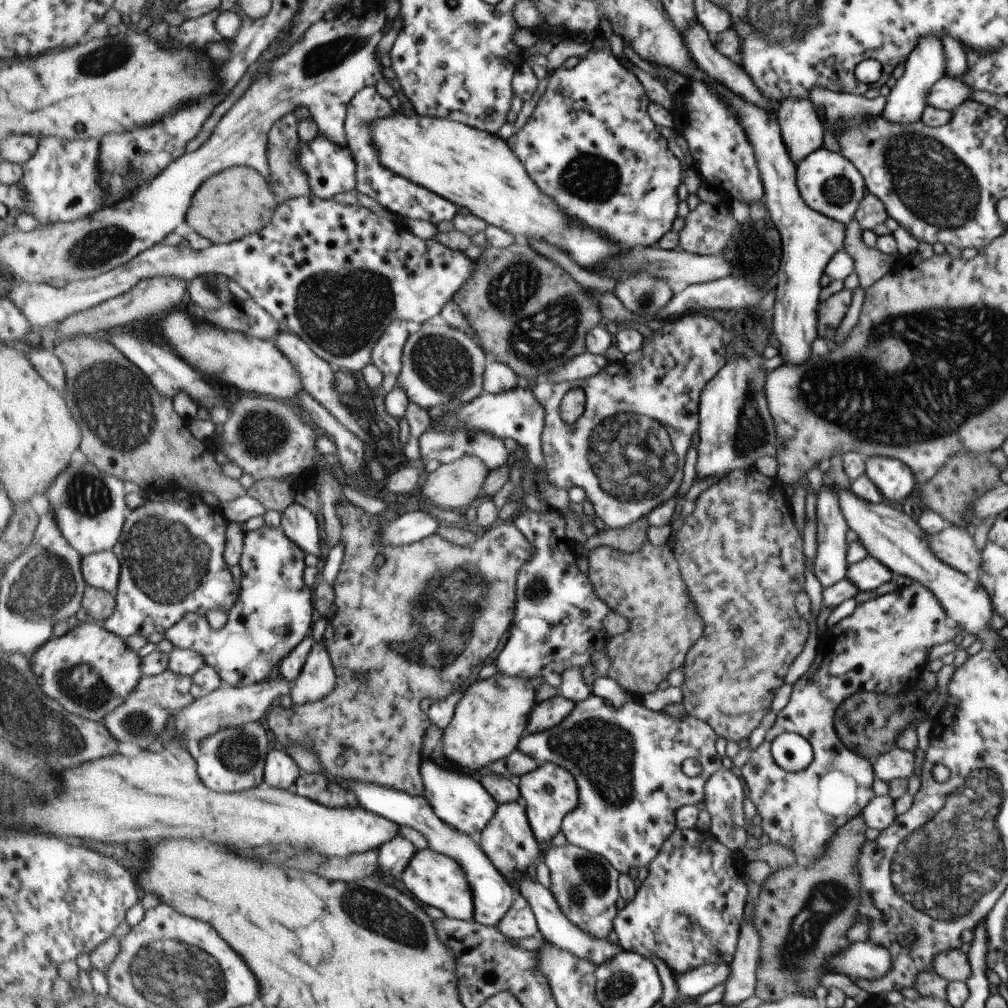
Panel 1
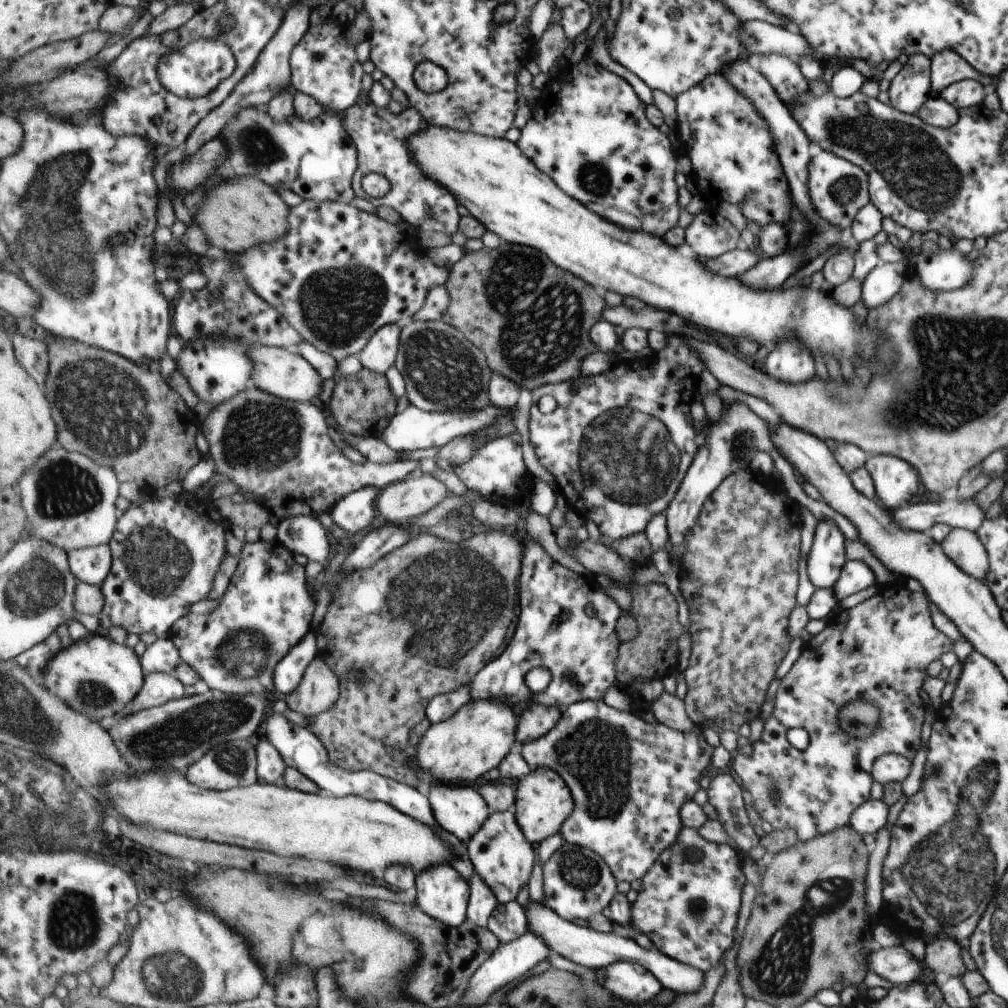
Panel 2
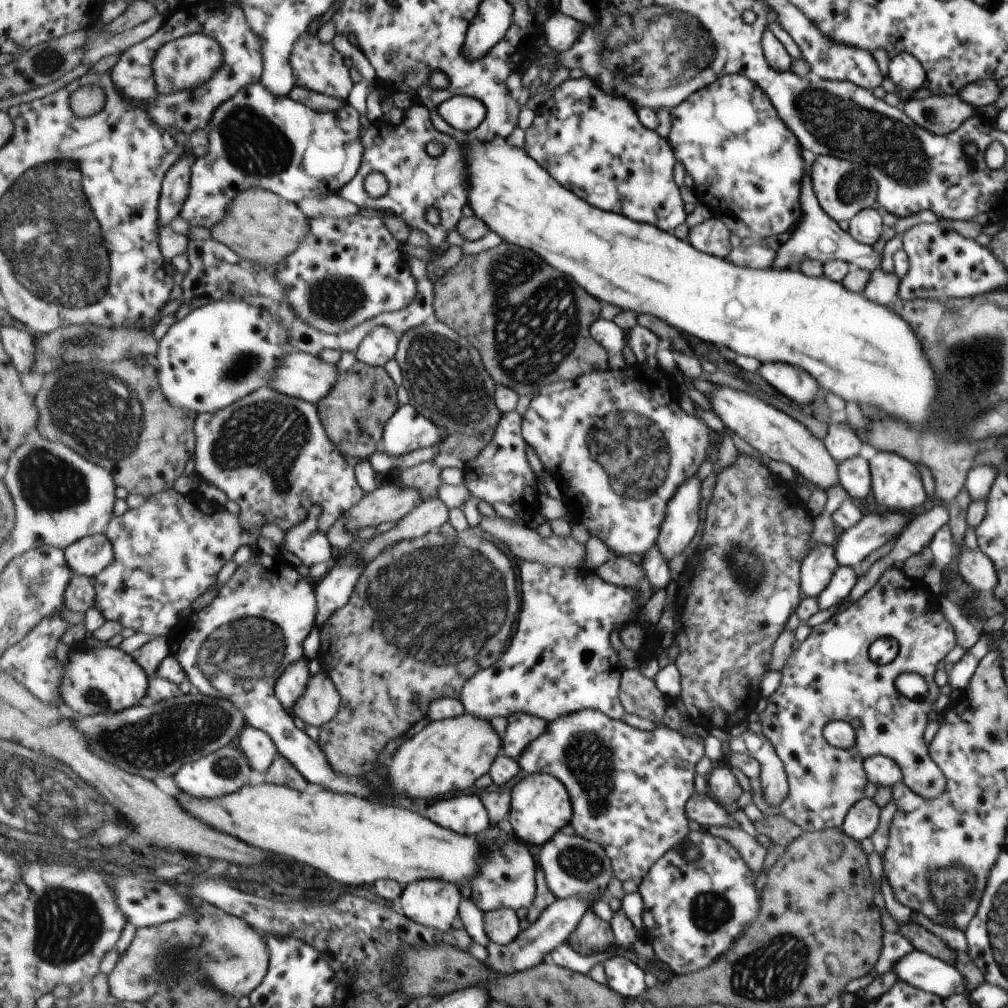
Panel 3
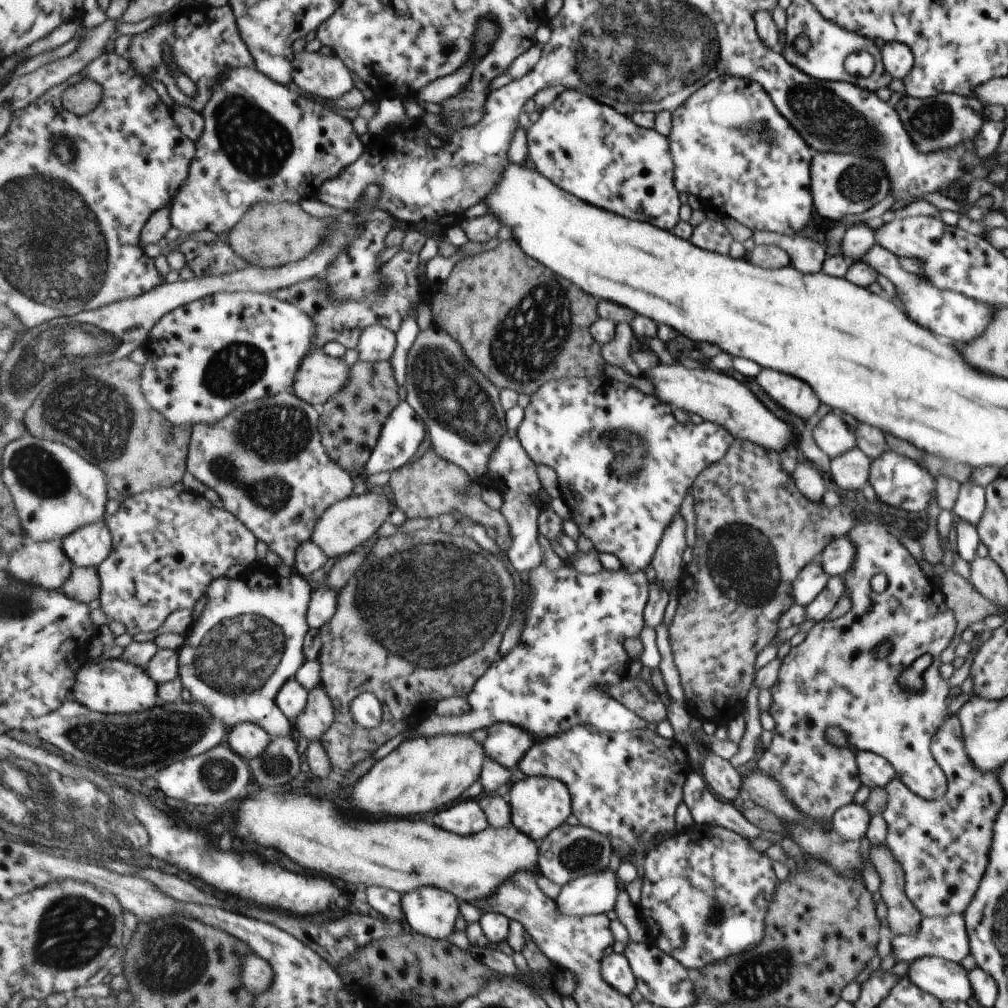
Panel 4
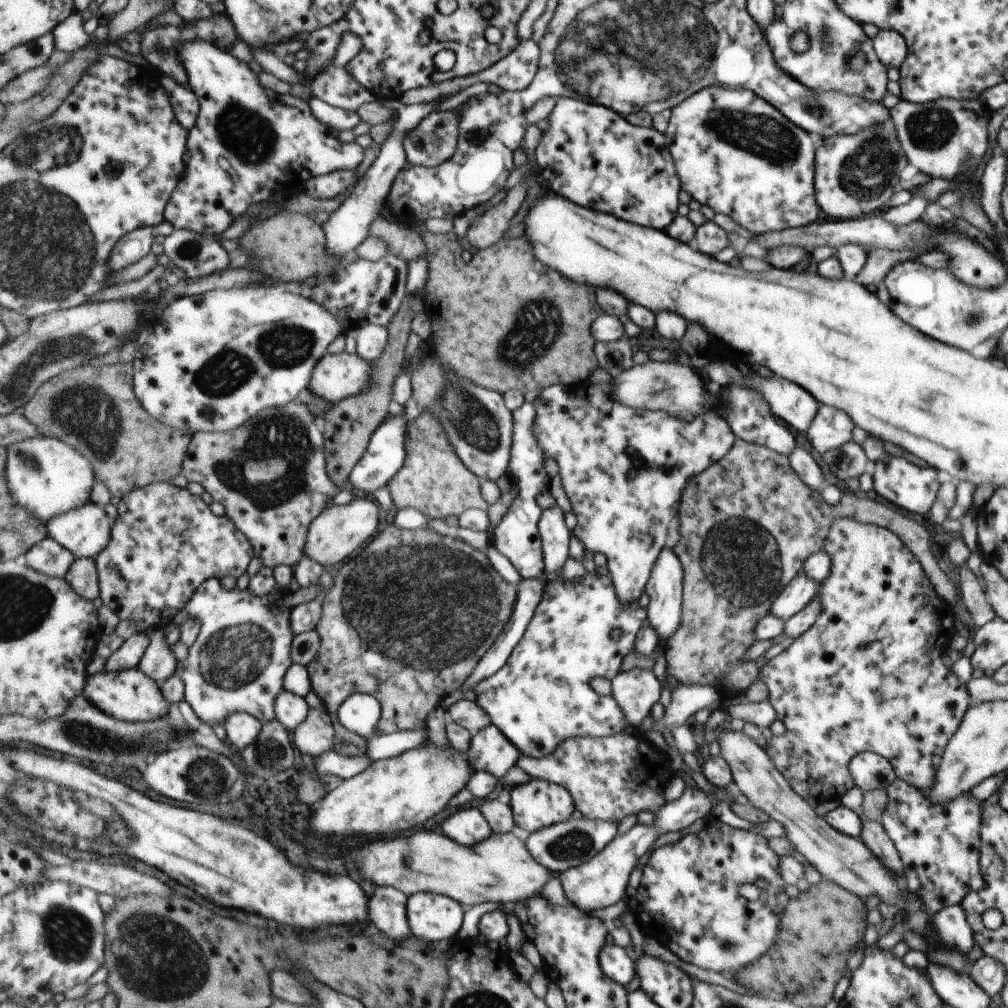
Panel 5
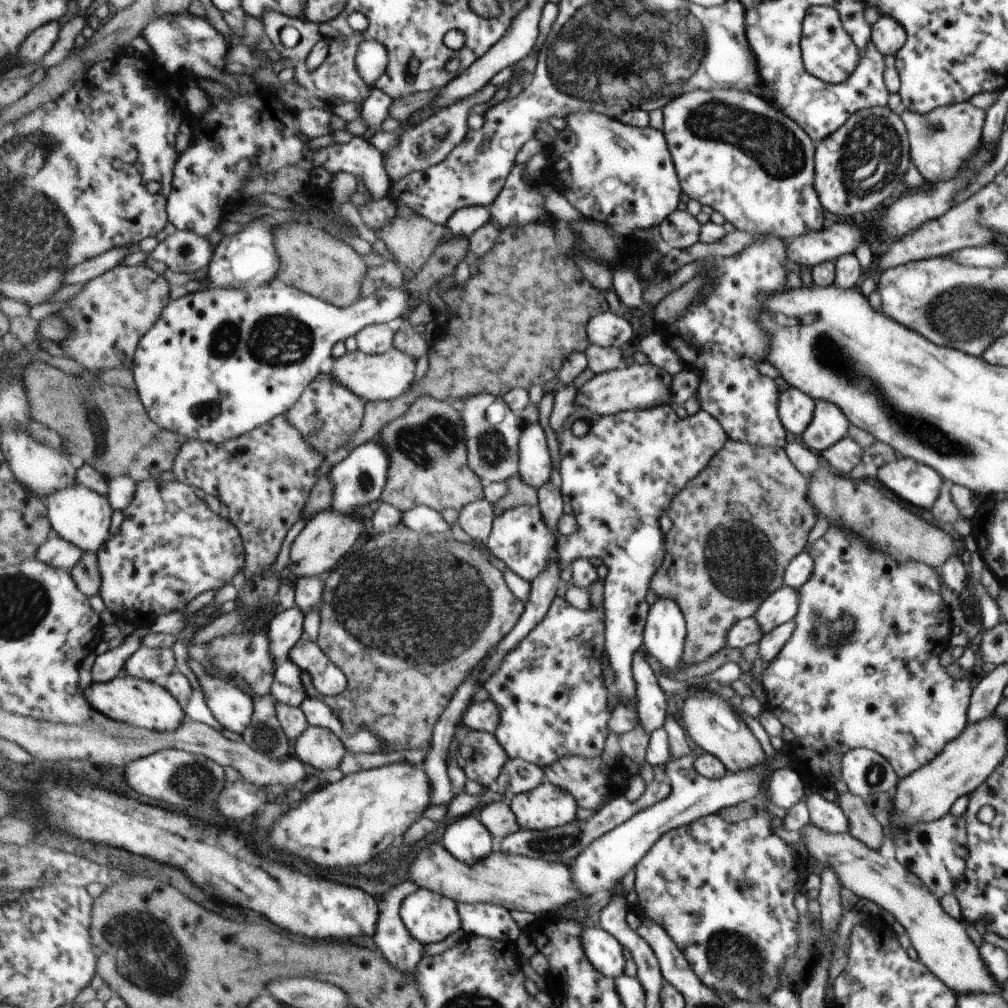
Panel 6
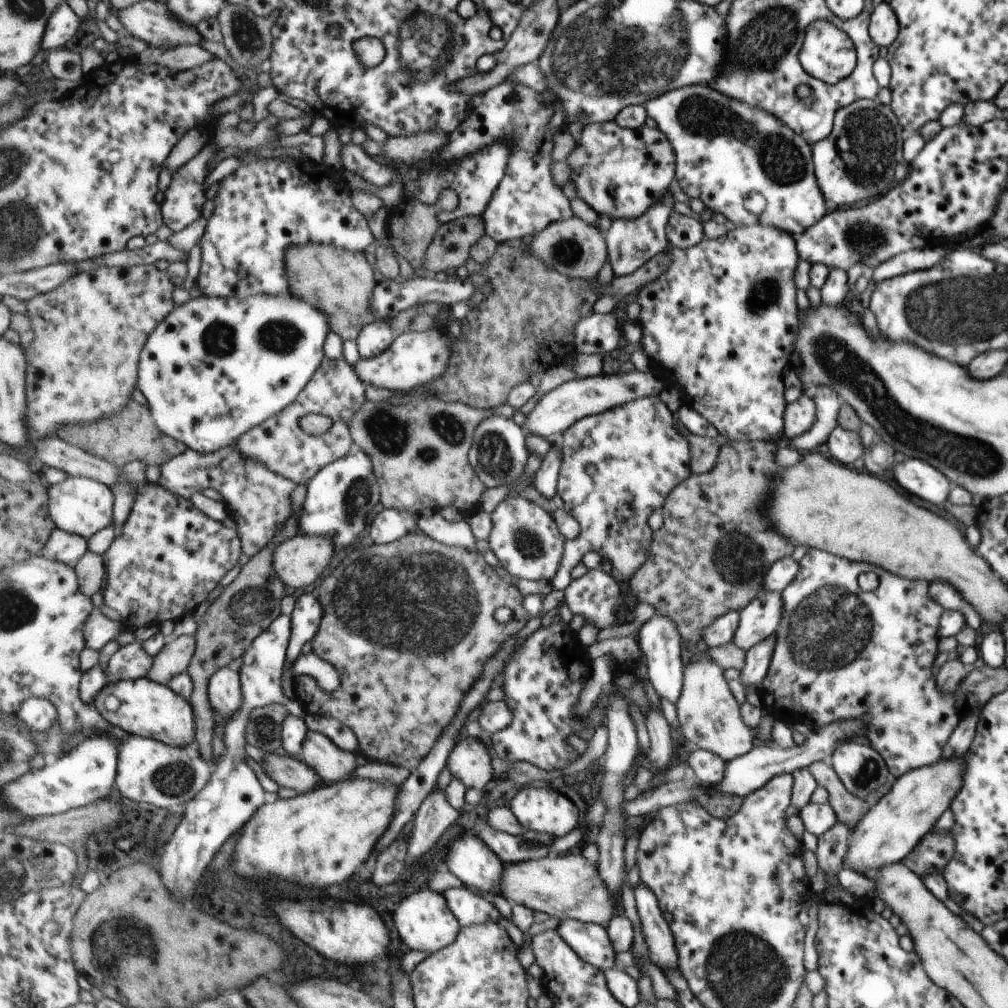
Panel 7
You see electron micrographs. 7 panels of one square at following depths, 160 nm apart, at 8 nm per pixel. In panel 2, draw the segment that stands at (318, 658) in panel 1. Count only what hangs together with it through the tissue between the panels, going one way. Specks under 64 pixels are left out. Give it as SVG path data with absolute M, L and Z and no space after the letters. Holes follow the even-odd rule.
M317 656L307 667L299 688L285 696L287 705L306 717L328 712L339 700L340 682L329 663Z

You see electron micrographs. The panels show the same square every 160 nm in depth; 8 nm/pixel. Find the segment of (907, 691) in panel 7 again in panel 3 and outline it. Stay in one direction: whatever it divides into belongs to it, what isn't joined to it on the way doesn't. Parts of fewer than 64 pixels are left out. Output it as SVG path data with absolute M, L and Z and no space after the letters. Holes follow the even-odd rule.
M886 568L879 580L856 602L847 605L826 622L812 626L804 642L791 651L784 666L779 669L779 684L767 697L767 707L758 714L761 732L782 762L788 782L786 798L776 807L769 806L763 800L758 777L760 766L755 758L733 752L725 762L728 766L739 768L748 778L751 803L763 816L785 817L808 833L839 828L853 804L864 798L867 776L863 764L865 759L873 755L885 755L896 761L903 773L902 783L917 796L932 799L943 794L946 778L937 764L927 756L923 728L927 724L927 712L939 696L939 688L933 682L935 664L955 646L955 639L956 633L953 632L951 622L937 610L937 604L929 600L925 588L919 586L917 577L911 580L892 568ZM878 638L892 638L898 644L896 655L889 664L875 664L869 660L868 646ZM901 673L917 673L925 681L927 690L923 702L908 699L895 688L894 680ZM831 721L846 722L854 730L854 744L851 748L836 749L823 738L823 727Z

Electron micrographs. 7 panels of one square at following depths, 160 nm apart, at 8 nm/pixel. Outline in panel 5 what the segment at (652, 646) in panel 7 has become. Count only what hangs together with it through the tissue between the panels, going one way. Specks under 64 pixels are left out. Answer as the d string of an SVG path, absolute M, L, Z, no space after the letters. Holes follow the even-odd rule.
M665 548L661 564L653 568L653 580L649 580L649 604L646 607L647 625L666 642L679 628L681 614L681 566L671 549Z

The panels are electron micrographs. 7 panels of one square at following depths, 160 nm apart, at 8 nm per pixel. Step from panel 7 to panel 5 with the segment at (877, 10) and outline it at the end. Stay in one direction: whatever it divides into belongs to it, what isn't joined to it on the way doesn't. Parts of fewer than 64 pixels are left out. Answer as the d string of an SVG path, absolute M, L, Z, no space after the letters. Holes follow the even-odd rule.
M879 29L871 40L872 50L883 66L899 69L907 56L907 46L903 38L893 30Z

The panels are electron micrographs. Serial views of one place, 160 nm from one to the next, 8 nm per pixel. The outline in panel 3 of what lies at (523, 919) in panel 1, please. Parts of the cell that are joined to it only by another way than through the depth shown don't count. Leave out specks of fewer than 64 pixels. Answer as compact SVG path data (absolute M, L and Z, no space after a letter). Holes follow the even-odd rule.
M501 907L484 913L485 930L489 940L502 945L513 942L521 932L519 916L511 907Z

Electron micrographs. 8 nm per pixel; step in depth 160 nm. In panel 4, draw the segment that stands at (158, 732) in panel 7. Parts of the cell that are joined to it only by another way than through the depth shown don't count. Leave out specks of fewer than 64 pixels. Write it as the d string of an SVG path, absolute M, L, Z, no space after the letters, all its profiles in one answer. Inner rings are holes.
M123 658L87 662L84 660L76 672L71 697L100 713L136 713L157 706L159 690L160 685L146 669Z

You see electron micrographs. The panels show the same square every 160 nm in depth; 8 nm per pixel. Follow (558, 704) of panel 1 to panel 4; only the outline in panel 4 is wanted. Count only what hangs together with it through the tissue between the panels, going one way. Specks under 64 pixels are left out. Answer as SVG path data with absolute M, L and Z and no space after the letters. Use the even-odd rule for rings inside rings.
M503 723L488 729L483 744L489 758L514 771L521 760L528 755L535 741L527 730Z

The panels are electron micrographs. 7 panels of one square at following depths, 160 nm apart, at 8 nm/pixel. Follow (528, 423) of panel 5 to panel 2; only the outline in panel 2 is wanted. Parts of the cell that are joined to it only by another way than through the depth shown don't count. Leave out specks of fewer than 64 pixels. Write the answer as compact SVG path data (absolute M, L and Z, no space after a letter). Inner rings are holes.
M499 437L489 441L479 447L467 462L452 466L457 476L465 482L469 489L479 491L480 499L489 500L503 507L514 508L522 504L521 500L526 493L530 499L530 509L522 516L528 519L530 512L535 512L533 510L533 488L535 488L537 477L527 472L527 466L523 460L523 448L515 444L511 438Z

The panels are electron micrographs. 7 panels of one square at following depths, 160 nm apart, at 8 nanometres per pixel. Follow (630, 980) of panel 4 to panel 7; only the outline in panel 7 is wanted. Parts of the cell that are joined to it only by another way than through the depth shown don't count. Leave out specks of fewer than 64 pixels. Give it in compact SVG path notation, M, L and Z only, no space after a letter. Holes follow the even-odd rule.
M565 919L557 930L585 962L605 972L614 968L617 951L607 926Z

